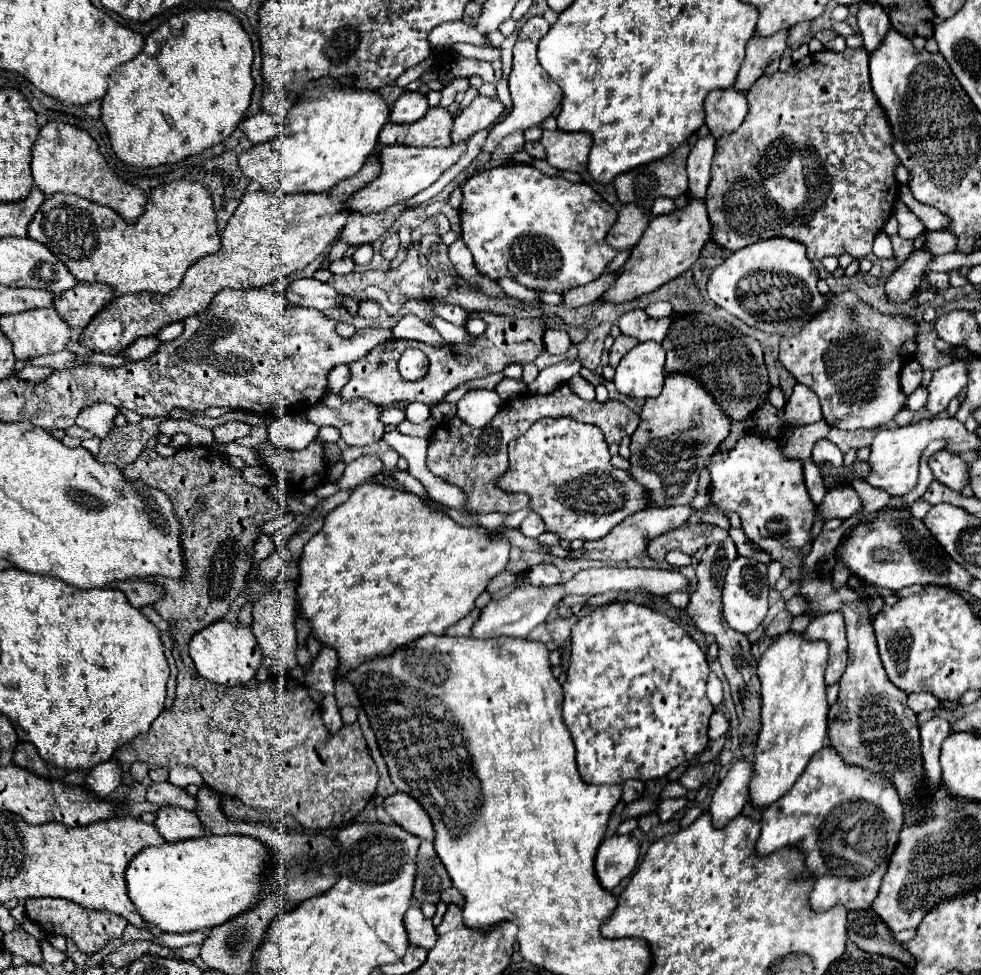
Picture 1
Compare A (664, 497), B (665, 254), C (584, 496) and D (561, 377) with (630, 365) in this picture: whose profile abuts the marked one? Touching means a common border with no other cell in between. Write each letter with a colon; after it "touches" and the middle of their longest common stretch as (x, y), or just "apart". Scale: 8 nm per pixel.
A: touches (661, 389)
B: apart
C: apart
D: apart

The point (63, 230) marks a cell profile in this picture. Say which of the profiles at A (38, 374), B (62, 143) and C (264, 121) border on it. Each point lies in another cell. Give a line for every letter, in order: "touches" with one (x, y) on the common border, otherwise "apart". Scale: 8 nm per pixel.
A: apart
B: touches (103, 205)
C: apart

